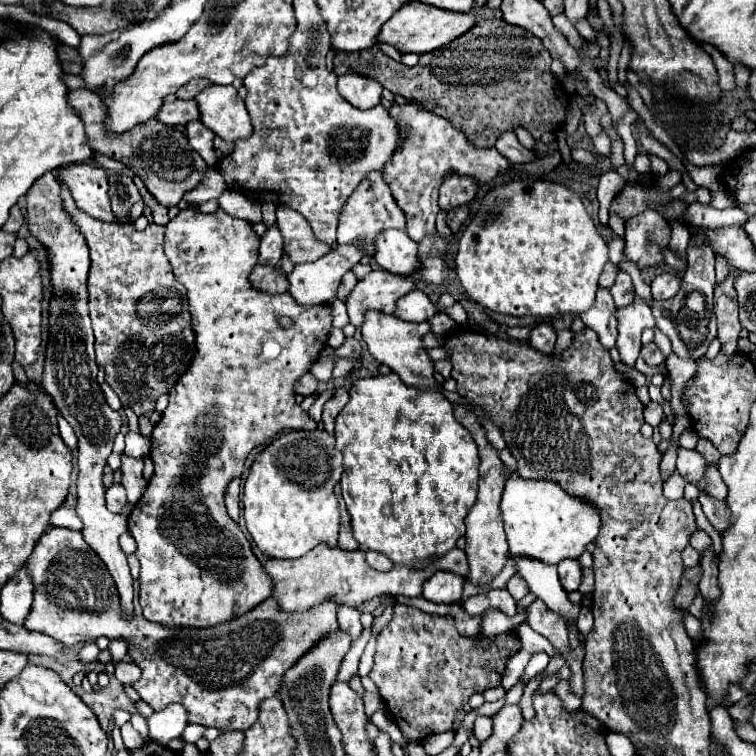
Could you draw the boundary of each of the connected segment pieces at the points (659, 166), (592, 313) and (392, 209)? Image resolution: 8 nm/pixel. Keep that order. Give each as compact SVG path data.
M650 155L651 171L657 178L661 178L669 171L667 163L655 155Z
M600 287L596 293L594 305L580 315L586 327L594 329L598 333L598 339L604 347L614 349L616 347L616 305L610 297L610 291L606 287Z
M382 171L370 173L358 189L350 195L350 201L346 201L346 209L342 209L342 217L338 219L338 243L352 243L356 239L364 239L364 249L368 255L374 255L374 237L384 229L402 229L406 231L406 217L402 215L402 209L398 209L398 203L394 201L390 187L382 179Z

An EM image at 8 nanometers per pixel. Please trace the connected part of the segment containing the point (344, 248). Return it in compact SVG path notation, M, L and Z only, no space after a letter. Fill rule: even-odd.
M356 241L354 245L336 245L336 249L332 249L330 253L326 253L324 257L320 257L314 263L302 263L296 265L294 271L288 275L290 279L290 295L304 307L316 305L316 303L328 303L330 299L336 297L336 289L342 281L342 275L352 269L360 259L364 257L362 253L362 241Z

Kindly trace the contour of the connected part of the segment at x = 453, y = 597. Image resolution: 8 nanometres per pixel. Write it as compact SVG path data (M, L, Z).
M436 571L426 583L422 597L434 603L456 603L462 597L466 579L458 573L450 571Z

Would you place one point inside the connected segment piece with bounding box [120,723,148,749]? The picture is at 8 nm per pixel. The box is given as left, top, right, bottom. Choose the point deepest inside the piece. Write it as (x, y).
(132, 740)

